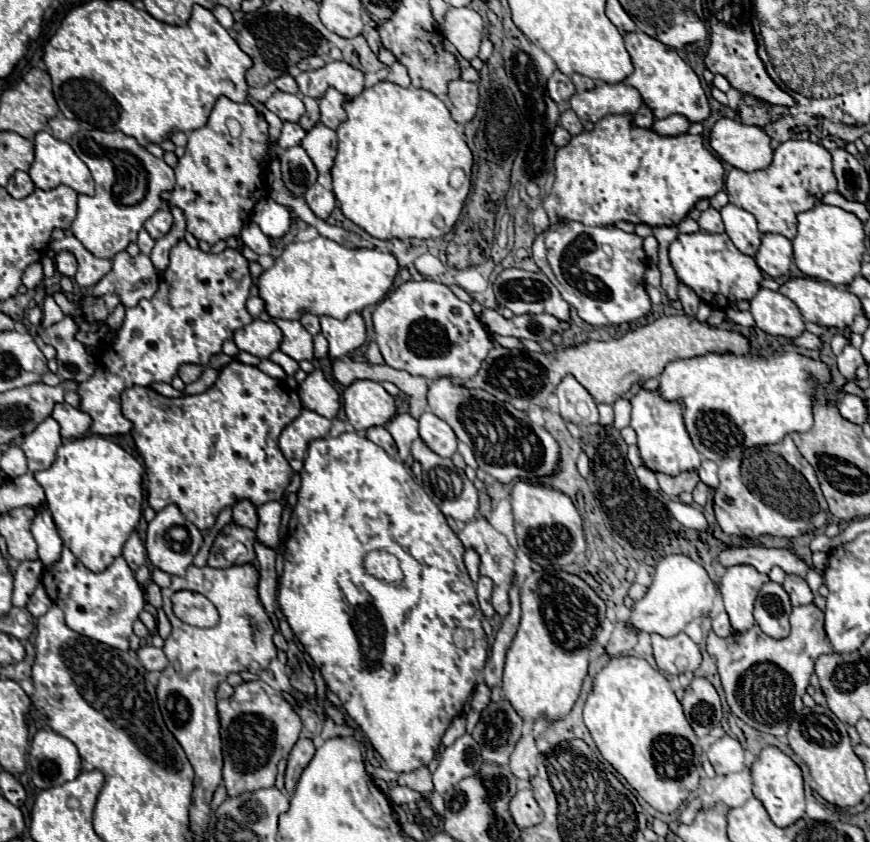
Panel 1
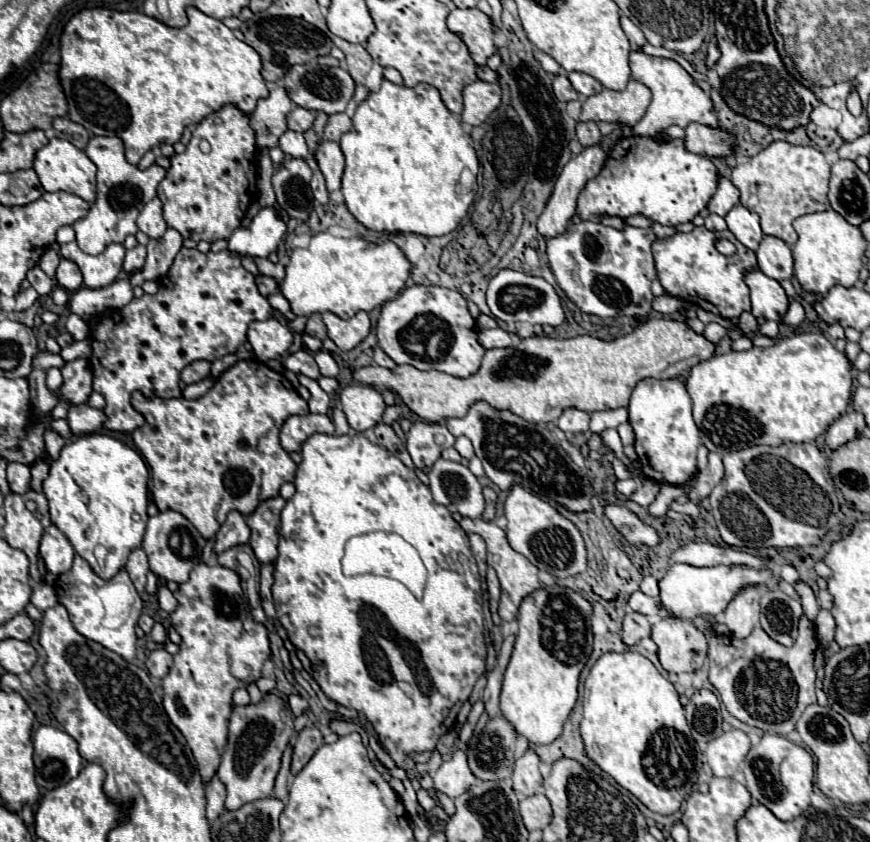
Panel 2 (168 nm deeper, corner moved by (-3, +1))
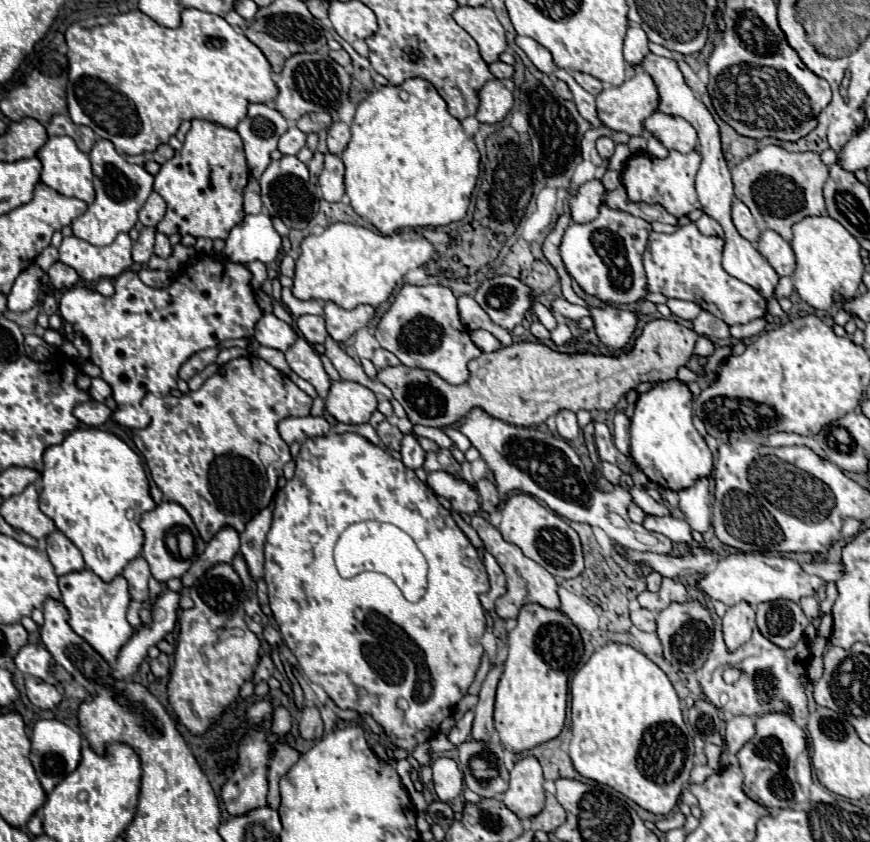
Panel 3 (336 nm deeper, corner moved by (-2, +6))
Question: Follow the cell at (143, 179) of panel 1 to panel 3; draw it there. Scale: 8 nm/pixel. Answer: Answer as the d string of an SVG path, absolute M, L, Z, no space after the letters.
M98 140L90 150L92 172L94 172L94 190L96 200L88 206L88 210L72 222L72 232L76 238L86 240L94 246L110 244L120 232L128 232L134 228L138 220L138 210L144 206L146 198L152 194L154 176L146 172L144 166L134 166L120 156L110 140Z

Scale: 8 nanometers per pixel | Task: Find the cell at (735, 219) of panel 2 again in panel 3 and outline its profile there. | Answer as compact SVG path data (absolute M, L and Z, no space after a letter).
M740 200L732 202L732 222L734 222L734 226L736 226L736 230L738 230L738 234L742 238L746 238L748 242L756 244L756 240L760 236L760 230L756 226L748 206L744 202L740 202Z

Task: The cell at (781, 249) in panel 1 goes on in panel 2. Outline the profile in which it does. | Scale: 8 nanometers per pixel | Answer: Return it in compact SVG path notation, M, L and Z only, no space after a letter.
M765 235L763 241L759 243L759 249L755 251L755 255L757 255L757 267L765 275L769 275L777 281L793 277L793 255L785 241Z

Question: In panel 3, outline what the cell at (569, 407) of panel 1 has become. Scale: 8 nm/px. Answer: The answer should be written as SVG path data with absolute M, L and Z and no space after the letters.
M560 410L556 414L556 428L564 440L576 440L580 436L580 426L572 410Z

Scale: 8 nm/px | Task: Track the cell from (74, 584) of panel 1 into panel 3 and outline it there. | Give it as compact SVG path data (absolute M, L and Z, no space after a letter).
M82 568L70 574L60 576L60 592L62 602L70 612L70 626L78 636L82 636L96 652L100 652L110 664L118 660L122 646L134 634L134 628L126 620L126 612L130 606L128 582L124 576L116 576L112 582L104 582L90 568Z

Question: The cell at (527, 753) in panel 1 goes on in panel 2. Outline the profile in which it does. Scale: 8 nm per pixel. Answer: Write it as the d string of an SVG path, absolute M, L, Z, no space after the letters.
M529 749L521 759L515 761L513 771L513 789L521 793L521 797L531 797L539 793L543 777L539 773L539 757Z

